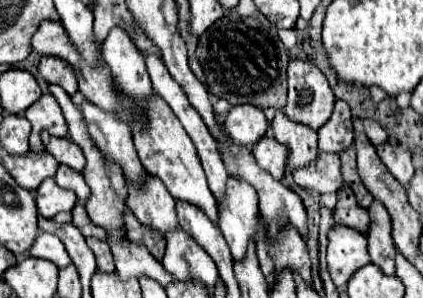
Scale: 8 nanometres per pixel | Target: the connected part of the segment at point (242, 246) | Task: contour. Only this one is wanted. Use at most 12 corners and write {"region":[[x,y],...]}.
{"region":[[230,178],[230,200],[218,204],[220,230],[240,262],[258,240],[258,196]]}

